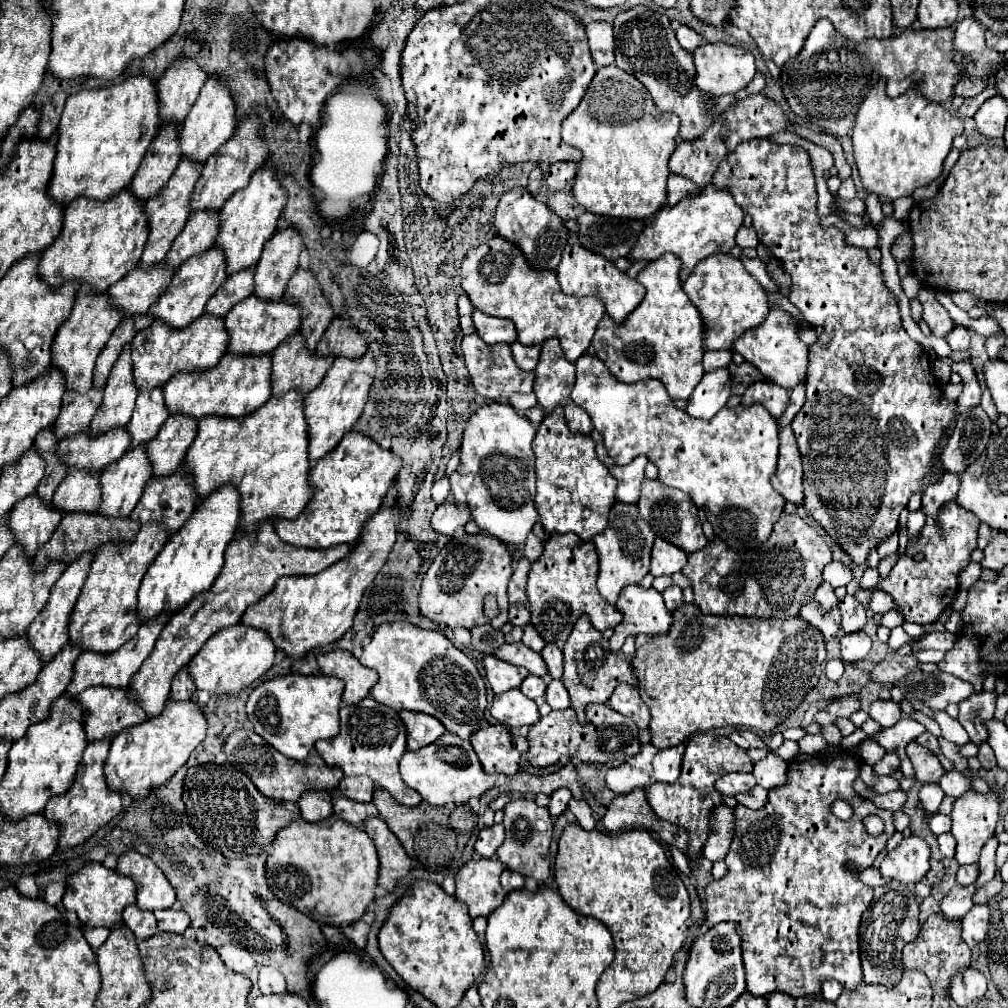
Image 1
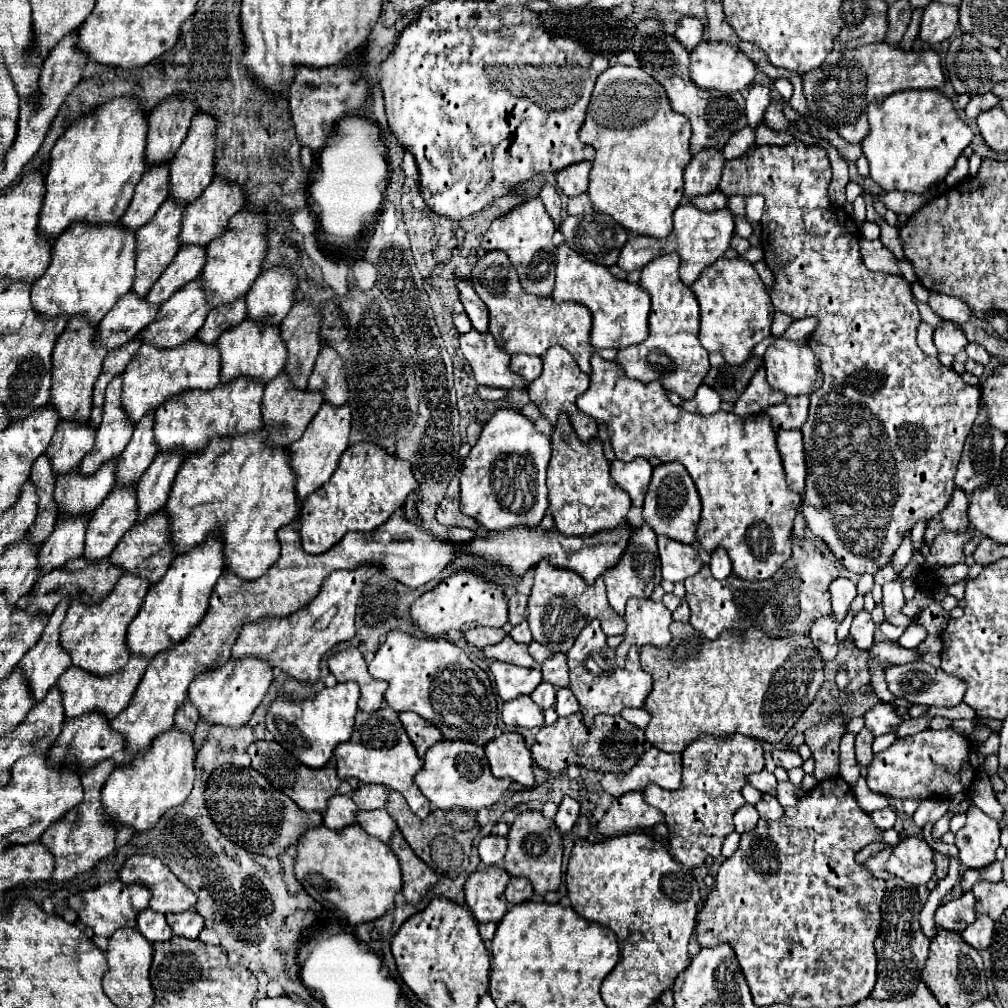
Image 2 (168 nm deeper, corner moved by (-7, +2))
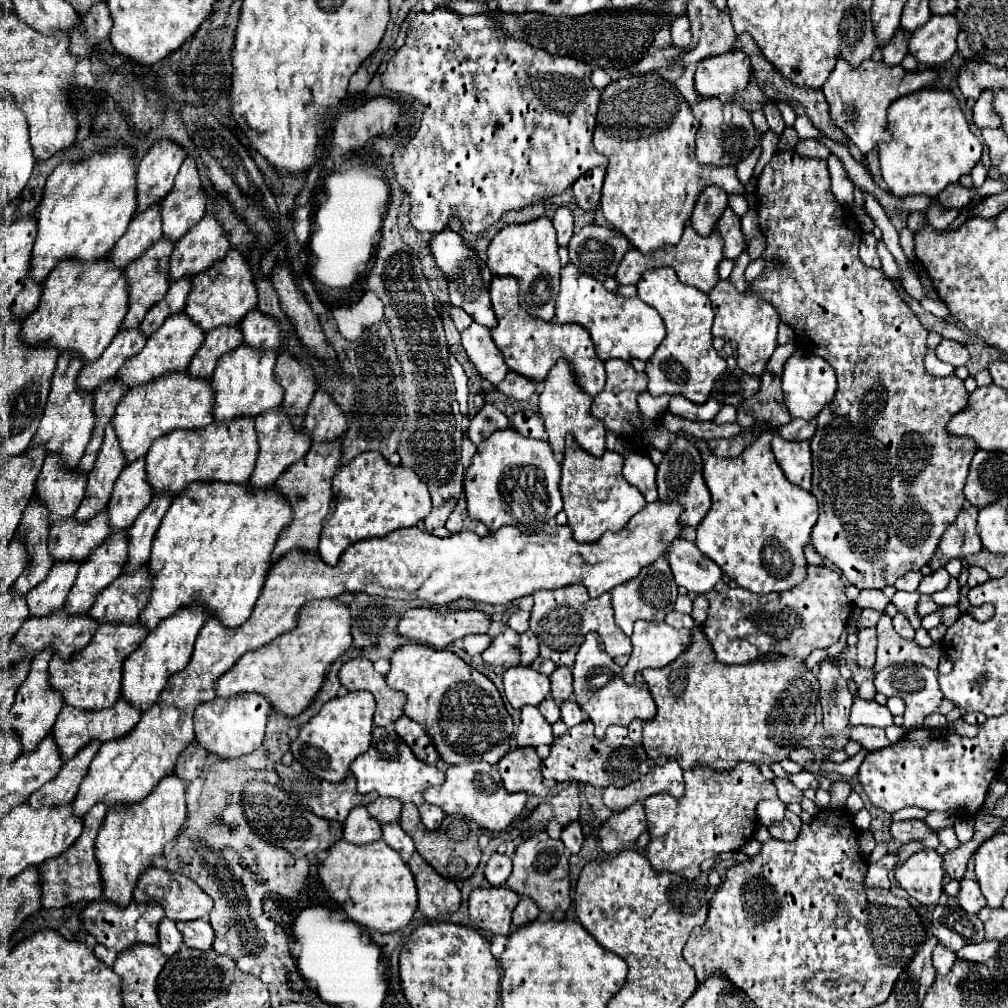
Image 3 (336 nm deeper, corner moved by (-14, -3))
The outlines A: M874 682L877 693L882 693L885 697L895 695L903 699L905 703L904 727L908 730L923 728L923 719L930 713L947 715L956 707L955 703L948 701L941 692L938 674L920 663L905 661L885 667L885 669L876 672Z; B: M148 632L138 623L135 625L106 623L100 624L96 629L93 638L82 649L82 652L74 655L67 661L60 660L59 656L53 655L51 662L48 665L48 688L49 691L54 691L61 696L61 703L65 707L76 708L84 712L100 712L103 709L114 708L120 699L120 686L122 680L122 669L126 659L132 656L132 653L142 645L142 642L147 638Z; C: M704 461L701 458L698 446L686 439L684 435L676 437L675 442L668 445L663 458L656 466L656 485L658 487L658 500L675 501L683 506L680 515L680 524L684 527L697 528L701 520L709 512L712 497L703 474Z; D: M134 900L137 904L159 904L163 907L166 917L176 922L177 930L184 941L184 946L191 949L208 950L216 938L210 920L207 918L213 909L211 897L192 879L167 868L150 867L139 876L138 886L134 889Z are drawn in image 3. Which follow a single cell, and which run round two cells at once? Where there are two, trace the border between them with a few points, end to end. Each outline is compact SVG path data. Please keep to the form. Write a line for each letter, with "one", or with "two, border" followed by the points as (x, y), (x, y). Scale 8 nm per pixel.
A: one
B: one
C: one
D: two, border (206, 917), (195, 920), (178, 920), (176, 922)

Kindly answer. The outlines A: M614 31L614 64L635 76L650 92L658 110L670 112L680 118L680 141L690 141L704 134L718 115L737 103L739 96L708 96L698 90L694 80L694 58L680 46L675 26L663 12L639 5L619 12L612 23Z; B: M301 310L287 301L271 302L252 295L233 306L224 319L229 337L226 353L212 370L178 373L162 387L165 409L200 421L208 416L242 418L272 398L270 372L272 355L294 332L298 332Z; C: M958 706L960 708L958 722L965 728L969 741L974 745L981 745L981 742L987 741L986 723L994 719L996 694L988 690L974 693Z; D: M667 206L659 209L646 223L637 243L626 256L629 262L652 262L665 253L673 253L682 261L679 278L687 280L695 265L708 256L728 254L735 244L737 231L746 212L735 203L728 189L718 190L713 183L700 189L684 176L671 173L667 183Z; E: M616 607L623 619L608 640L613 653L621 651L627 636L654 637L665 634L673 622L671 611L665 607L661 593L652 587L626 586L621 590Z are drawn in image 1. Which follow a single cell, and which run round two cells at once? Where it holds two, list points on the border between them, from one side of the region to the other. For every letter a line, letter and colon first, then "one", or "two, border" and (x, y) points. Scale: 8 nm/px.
A: one
B: two, border (226, 353), (249, 355), (271, 357)
C: one
D: two, border (700, 189), (696, 196), (687, 197), (667, 205)
E: one

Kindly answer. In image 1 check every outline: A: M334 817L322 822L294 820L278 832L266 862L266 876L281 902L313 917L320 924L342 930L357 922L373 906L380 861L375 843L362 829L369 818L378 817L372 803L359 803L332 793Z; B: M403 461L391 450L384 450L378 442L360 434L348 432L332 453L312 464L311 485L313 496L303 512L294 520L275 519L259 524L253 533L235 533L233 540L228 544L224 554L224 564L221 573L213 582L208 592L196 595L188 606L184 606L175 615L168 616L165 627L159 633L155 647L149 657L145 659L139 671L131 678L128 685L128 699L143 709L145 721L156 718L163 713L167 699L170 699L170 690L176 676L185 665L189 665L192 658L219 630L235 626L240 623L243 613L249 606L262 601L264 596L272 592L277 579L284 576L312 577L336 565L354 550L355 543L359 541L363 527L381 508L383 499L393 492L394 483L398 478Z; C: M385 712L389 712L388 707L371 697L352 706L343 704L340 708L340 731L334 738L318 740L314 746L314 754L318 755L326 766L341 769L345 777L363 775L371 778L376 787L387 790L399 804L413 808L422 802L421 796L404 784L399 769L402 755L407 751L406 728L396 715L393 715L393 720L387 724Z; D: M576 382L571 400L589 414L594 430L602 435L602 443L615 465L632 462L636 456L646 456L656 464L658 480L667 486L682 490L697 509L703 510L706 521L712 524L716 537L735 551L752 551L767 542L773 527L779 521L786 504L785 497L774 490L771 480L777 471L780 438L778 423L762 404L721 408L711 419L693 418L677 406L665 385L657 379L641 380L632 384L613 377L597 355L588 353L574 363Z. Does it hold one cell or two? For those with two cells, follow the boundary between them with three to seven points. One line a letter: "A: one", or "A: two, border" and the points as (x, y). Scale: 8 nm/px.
A: two, border (334, 817), (339, 817), (361, 829)
B: two, border (273, 522), (275, 531), (291, 545), (309, 548), (327, 548), (336, 544), (354, 545)
C: one
D: one

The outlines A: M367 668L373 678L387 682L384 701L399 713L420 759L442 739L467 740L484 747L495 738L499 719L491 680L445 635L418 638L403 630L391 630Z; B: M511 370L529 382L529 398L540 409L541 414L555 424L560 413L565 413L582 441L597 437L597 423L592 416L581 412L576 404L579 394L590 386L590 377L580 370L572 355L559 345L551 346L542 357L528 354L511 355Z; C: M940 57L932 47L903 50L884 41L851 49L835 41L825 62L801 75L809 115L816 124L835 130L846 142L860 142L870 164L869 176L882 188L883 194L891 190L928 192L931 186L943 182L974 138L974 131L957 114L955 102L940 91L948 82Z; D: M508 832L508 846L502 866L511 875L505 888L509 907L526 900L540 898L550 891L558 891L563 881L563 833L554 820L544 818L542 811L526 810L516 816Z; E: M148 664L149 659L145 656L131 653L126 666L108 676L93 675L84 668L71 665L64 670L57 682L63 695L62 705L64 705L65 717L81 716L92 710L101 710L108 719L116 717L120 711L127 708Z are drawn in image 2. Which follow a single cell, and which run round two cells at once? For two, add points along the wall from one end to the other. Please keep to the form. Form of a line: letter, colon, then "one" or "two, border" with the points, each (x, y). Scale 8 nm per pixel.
A: two, border (398, 712), (402, 710), (415, 711), (429, 720), (441, 732), (444, 738)
B: two, border (541, 357), (542, 369), (529, 383)
C: two, border (939, 90), (904, 89), (883, 100), (874, 99), (865, 108), (869, 129), (861, 141)
D: two, border (511, 876), (522, 875), (531, 884), (533, 892), (537, 896)
E: one

